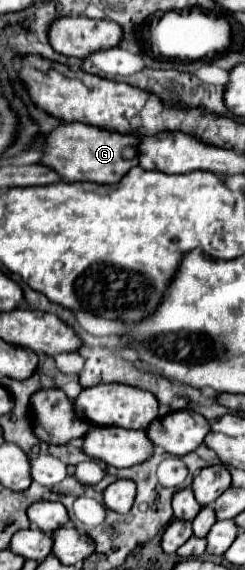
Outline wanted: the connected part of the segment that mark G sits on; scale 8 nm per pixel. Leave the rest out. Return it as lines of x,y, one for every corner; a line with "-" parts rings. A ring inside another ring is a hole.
81,122
73,124
63,124
55,128
47,136
47,146
45,146
45,158
41,164
53,168
59,172
59,176
67,182
97,182
97,184
117,184
131,168
139,164
139,138
129,134
113,132
113,130
103,130
97,126
87,126
-
125,144
127,144
127,160
125,160

